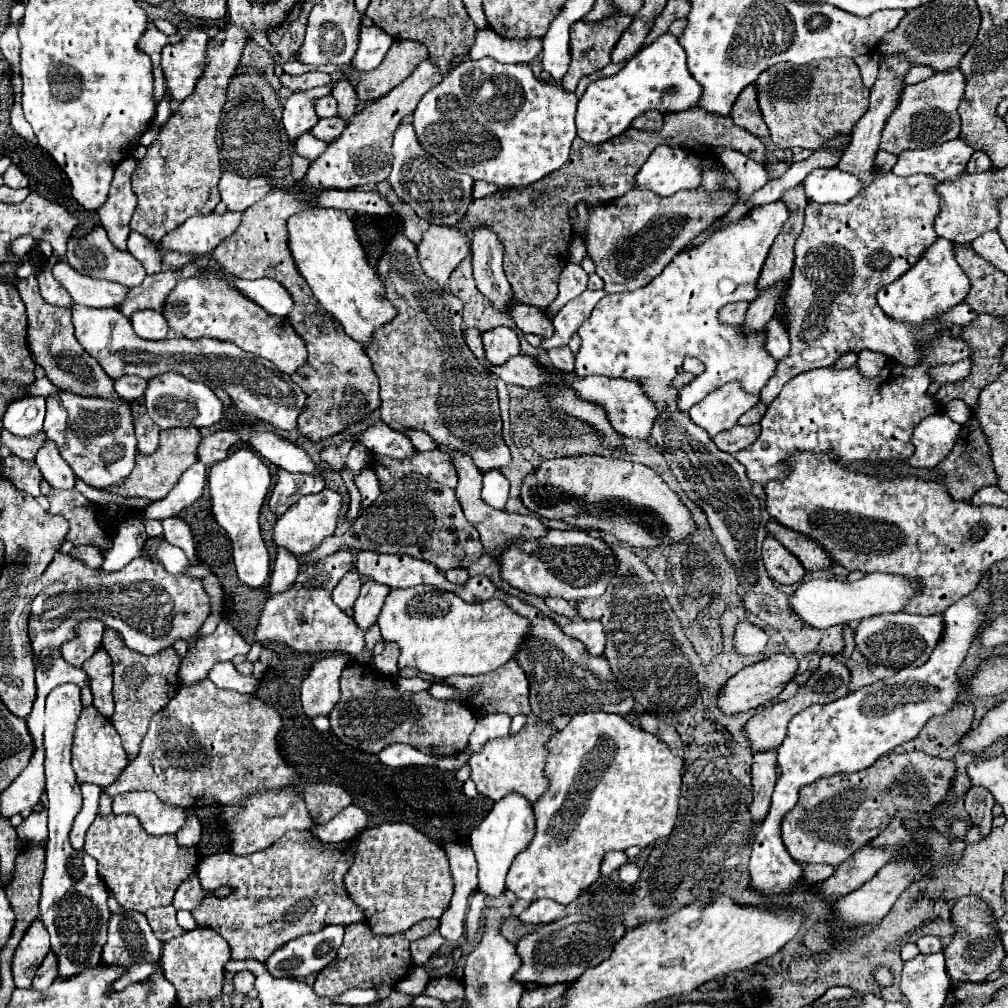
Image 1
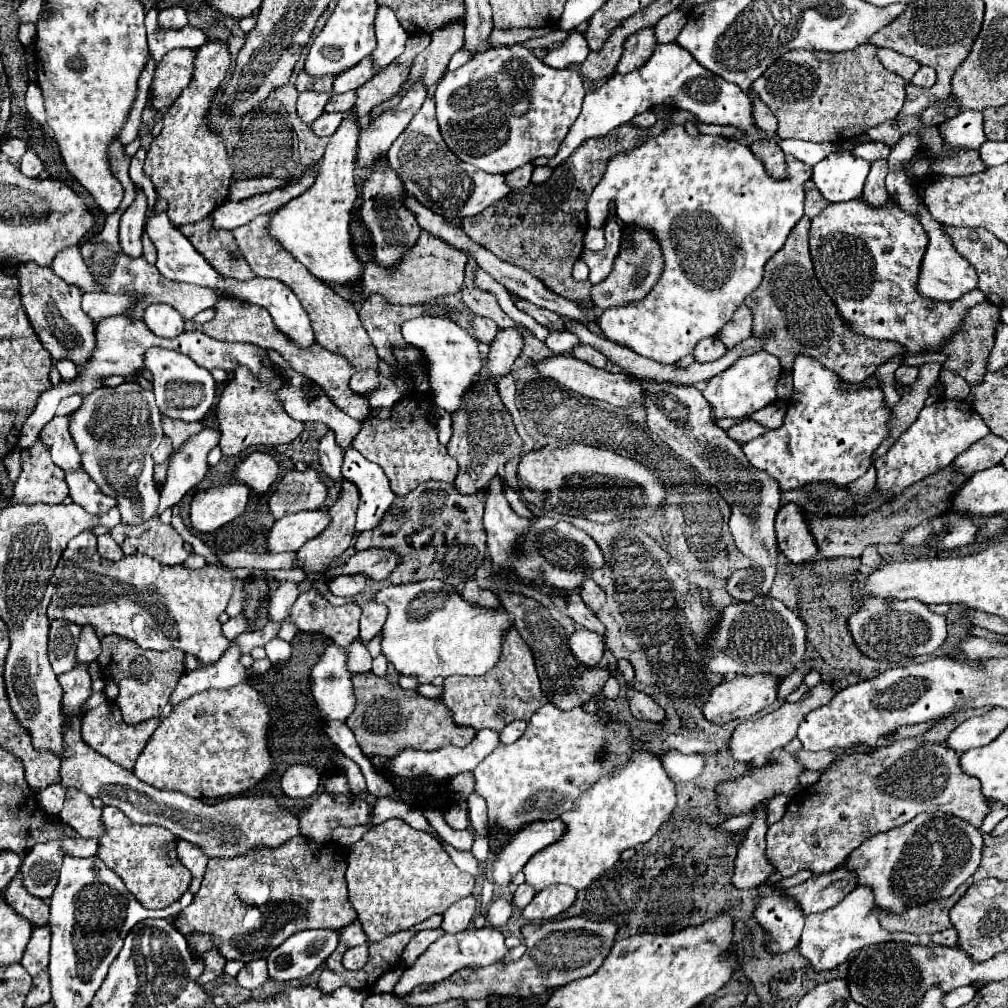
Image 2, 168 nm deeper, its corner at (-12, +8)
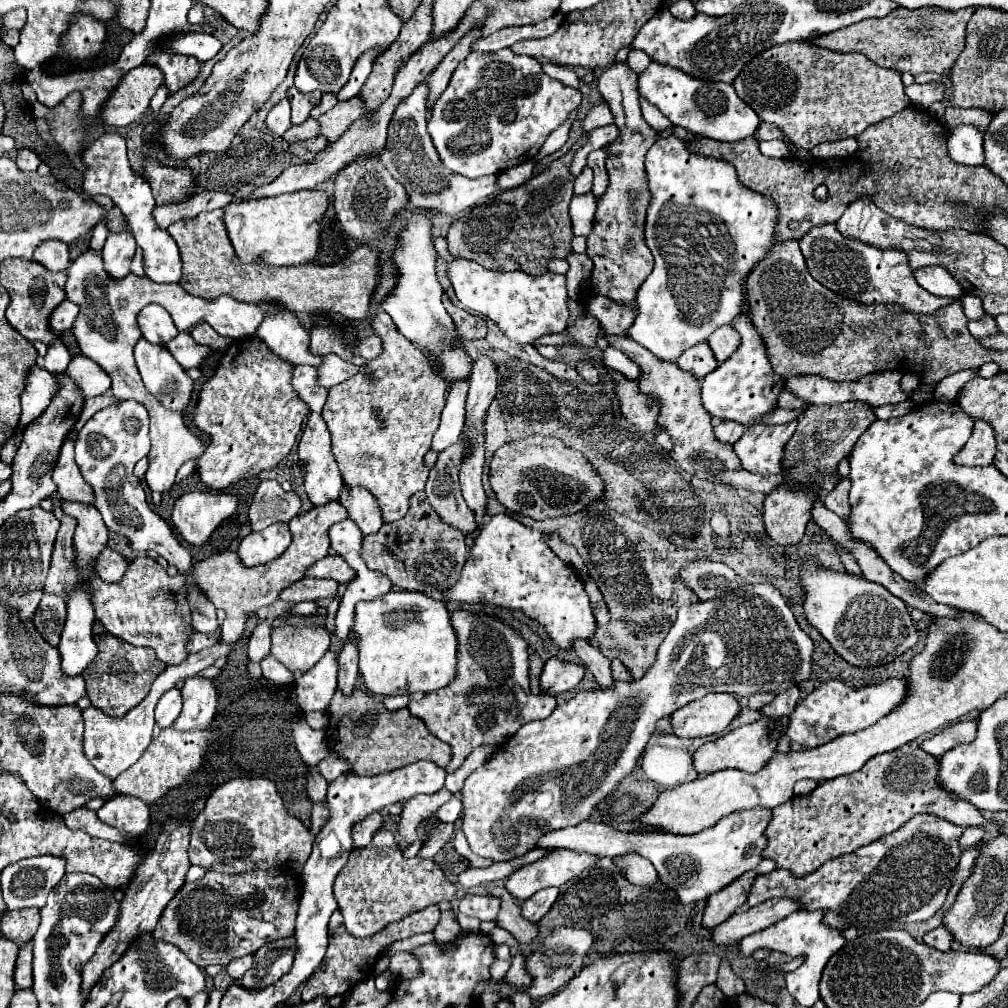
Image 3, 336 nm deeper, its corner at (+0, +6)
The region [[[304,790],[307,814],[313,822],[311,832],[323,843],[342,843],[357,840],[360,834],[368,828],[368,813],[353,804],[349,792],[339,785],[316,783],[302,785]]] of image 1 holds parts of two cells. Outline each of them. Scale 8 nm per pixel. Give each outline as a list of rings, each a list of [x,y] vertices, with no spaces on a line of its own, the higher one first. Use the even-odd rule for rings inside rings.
[[[316,783],[302,785],[302,788],[307,814],[316,825],[325,825],[344,808],[353,804],[349,792],[339,785]]]
[[[351,804],[325,825],[313,824],[311,832],[323,843],[349,842],[357,840],[357,837],[368,828],[368,818],[367,811]]]

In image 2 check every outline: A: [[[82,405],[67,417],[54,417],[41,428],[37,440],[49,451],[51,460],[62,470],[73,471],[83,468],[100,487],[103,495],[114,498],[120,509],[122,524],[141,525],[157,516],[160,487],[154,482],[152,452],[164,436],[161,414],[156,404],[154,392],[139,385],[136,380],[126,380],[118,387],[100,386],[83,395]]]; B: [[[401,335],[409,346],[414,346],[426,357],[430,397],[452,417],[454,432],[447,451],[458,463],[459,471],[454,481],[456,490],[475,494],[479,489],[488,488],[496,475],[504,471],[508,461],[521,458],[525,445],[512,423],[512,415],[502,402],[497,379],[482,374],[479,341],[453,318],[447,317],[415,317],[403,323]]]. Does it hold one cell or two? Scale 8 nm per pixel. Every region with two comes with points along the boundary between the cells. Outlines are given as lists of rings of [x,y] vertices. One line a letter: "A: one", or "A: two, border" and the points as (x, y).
A: two, border (67, 417), (67, 429), (79, 454), (82, 467)
B: two, border (481, 372), (477, 379), (461, 395), (459, 405), (450, 414)

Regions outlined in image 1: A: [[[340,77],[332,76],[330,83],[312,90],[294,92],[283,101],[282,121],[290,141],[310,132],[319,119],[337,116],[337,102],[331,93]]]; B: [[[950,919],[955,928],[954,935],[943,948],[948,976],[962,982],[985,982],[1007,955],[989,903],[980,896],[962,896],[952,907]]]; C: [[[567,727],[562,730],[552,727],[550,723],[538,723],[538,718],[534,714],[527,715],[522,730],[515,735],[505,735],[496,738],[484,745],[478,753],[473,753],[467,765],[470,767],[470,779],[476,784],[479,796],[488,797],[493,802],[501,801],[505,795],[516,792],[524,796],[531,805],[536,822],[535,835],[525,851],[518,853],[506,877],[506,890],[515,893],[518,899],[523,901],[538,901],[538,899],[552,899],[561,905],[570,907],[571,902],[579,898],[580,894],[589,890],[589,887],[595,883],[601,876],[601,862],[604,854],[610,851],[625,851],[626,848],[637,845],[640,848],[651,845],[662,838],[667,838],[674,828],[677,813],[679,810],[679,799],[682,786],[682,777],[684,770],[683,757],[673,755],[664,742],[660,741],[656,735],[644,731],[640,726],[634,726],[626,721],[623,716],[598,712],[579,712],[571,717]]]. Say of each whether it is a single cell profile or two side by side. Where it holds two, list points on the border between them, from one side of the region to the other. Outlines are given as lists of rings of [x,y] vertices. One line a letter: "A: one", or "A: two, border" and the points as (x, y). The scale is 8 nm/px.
A: two, border (330, 94), (320, 97), (314, 103), (315, 114), (319, 118)
B: one
C: two, border (559, 732), (546, 744), (548, 755), (544, 773), (549, 783), (534, 806)

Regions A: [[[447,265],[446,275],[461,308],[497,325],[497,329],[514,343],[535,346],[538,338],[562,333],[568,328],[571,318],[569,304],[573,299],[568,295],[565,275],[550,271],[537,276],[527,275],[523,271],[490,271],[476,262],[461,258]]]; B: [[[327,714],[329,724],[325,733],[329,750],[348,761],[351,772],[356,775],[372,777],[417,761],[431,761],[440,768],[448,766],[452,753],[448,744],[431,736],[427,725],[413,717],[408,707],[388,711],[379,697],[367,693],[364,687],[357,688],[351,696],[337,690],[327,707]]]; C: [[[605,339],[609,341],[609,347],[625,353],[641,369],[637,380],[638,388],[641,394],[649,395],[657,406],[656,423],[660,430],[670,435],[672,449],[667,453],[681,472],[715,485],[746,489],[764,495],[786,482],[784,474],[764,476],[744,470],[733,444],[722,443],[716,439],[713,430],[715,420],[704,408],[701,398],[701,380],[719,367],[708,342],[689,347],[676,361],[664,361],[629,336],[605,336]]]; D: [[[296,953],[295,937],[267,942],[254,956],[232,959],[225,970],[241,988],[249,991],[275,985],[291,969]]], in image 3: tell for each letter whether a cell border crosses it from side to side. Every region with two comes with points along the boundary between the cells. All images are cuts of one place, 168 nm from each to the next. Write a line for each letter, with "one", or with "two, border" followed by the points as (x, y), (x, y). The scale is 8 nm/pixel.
A: one
B: one
C: two, border (675, 361), (682, 369), (688, 370), (700, 380)
D: two, border (253, 956), (251, 964), (238, 982)

